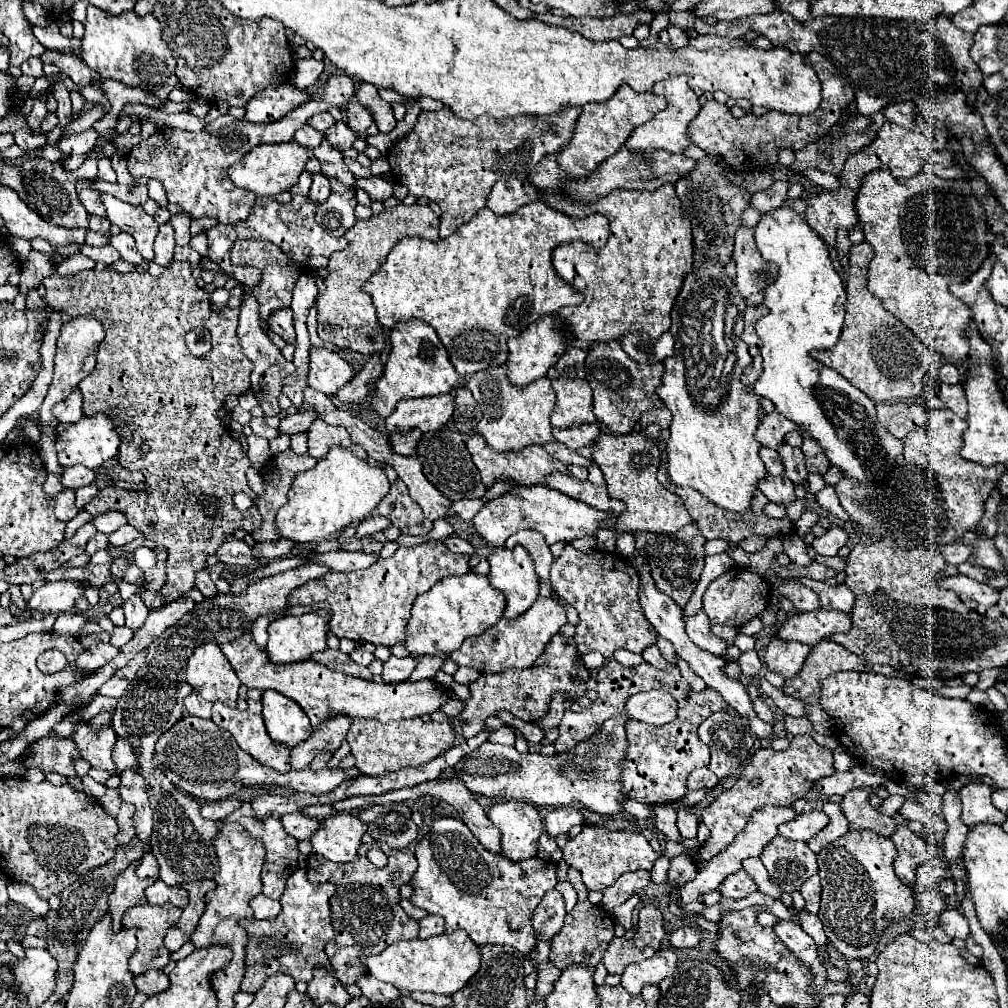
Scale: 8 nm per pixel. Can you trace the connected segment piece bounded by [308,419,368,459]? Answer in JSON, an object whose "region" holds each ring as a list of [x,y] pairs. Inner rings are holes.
{"region":[[[314,419],[310,425],[310,433],[308,433],[308,447],[310,447],[310,457],[314,459],[322,459],[332,447],[348,447],[352,451],[356,451],[356,457],[360,459],[368,459],[366,451],[356,447],[350,441],[350,435],[336,425],[326,425],[322,419]]]}

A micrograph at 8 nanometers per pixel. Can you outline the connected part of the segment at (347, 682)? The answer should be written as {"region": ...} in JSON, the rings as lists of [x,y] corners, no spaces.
{"region":[[[252,637],[234,639],[230,643],[224,643],[222,651],[228,657],[230,665],[234,667],[242,685],[246,685],[250,689],[274,689],[274,691],[294,699],[306,711],[314,729],[318,729],[318,725],[326,717],[336,715],[336,713],[350,715],[354,719],[378,719],[382,723],[422,717],[426,713],[438,711],[450,699],[450,691],[444,691],[434,679],[422,679],[416,683],[410,683],[410,681],[406,681],[406,683],[378,681],[376,683],[376,681],[350,677],[340,671],[332,671],[314,661],[274,665],[266,657],[266,653],[256,647]]]}

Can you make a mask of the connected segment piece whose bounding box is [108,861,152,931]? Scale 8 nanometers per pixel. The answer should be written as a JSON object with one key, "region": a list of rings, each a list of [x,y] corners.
{"region":[[[136,861],[118,875],[114,891],[108,897],[108,915],[110,915],[112,927],[116,931],[122,929],[120,921],[122,921],[122,915],[124,915],[124,911],[128,907],[132,907],[132,905],[144,905],[146,903],[144,889],[152,883],[150,879],[138,879],[134,875],[134,867],[136,867]]]}

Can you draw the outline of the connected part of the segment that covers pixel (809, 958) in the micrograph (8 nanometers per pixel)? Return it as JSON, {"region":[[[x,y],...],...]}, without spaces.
{"region":[[[782,921],[774,923],[774,933],[782,939],[782,943],[814,973],[814,985],[822,987],[826,983],[826,969],[818,961],[818,951],[814,939],[800,927],[798,921]]]}

